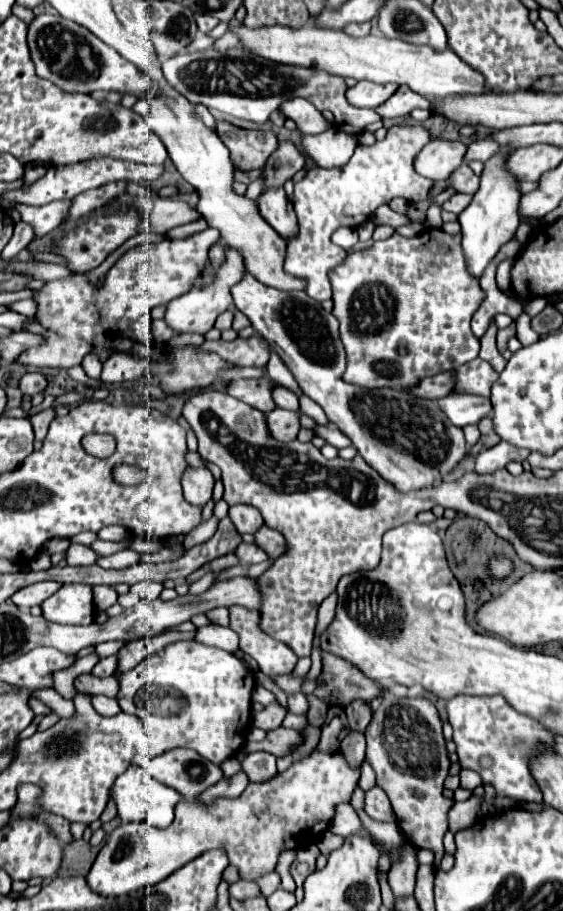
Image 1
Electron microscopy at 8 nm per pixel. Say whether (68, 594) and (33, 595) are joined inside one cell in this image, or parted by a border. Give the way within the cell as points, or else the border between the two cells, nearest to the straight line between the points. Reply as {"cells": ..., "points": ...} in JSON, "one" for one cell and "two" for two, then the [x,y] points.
{"cells":"two","points":[[41,606],[45,599],[54,595],[63,587],[63,584]]}

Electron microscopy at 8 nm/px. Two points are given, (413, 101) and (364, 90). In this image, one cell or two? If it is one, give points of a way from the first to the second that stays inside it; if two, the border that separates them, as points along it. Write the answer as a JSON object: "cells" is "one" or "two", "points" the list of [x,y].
{"cells":"two","points":[[376,109],[377,107],[379,107],[379,105],[385,103],[385,101],[388,101],[389,97],[392,97],[397,92],[397,89],[400,86]]}

